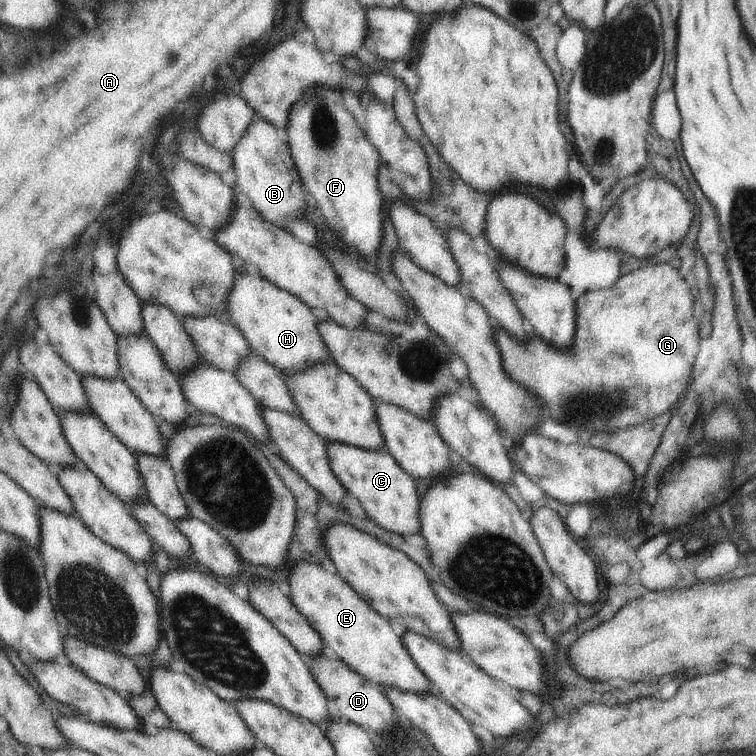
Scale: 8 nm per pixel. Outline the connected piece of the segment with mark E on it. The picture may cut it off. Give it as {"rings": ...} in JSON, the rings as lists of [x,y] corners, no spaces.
{"rings":[[[303,561],[289,575],[289,587],[291,601],[323,639],[329,654],[344,662],[353,672],[378,687],[401,692],[432,692],[440,696],[412,659],[397,628],[375,612],[338,574],[328,572],[322,565]]]}

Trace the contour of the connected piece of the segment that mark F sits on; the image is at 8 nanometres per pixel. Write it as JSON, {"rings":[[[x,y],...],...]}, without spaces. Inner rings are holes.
{"rings":[[[316,86],[301,97],[289,115],[288,134],[290,153],[296,166],[299,178],[306,185],[306,194],[316,203],[322,213],[328,229],[340,238],[348,248],[354,248],[357,257],[366,265],[374,268],[380,253],[384,234],[389,234],[388,216],[384,217],[382,207],[385,199],[379,188],[379,165],[381,163],[377,149],[367,140],[359,124],[346,109],[343,96],[337,91],[322,89]]]}

